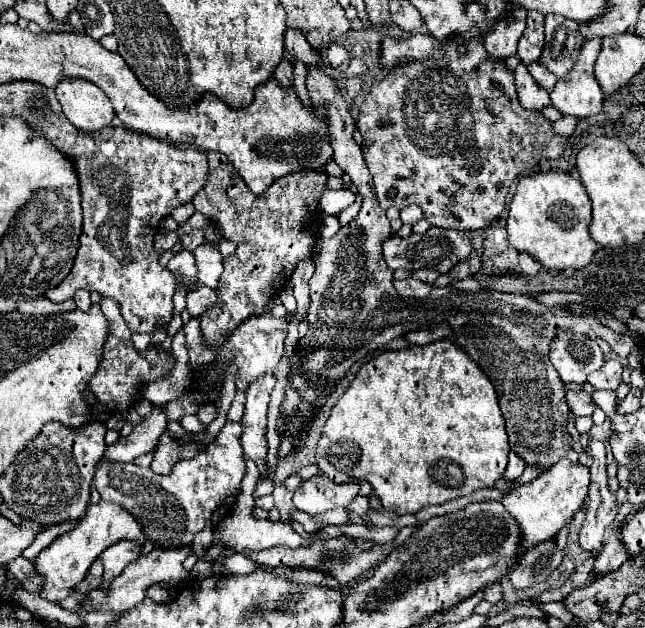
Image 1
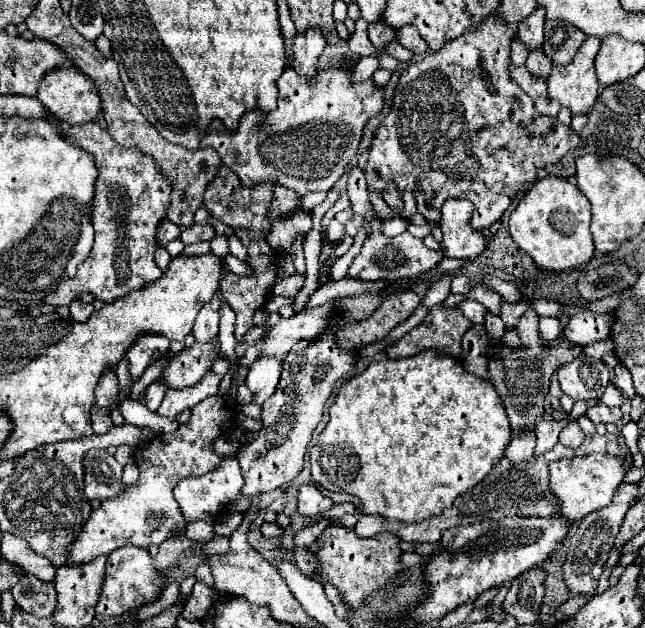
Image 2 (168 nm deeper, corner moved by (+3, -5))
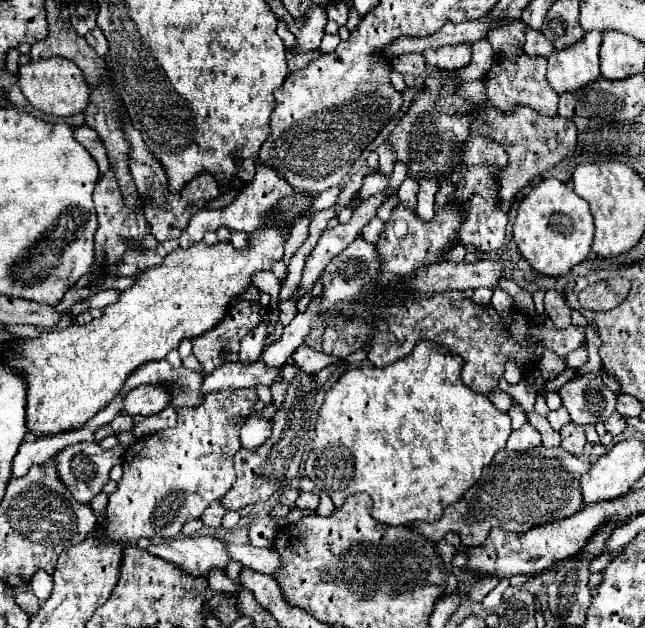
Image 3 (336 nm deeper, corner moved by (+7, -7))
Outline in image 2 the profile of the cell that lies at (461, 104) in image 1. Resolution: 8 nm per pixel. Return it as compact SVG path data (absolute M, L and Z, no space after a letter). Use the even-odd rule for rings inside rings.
M492 11L488 17L484 17L476 27L464 31L460 37L448 41L440 51L424 57L422 61L418 63L412 63L410 67L406 67L400 75L400 83L398 83L398 89L396 89L396 97L394 97L394 103L392 103L392 109L390 113L386 115L386 119L382 121L374 141L372 141L372 147L370 147L370 159L366 163L366 181L368 181L368 189L370 193L382 193L386 183L388 181L394 181L400 189L400 193L404 191L410 191L414 193L416 201L418 201L418 213L422 213L428 221L432 223L438 223L440 219L440 207L444 205L444 201L448 197L460 197L460 199L470 199L476 207L474 211L474 217L472 217L472 227L476 229L488 229L490 225L494 225L502 215L504 211L510 207L512 199L516 197L518 191L526 191L538 177L538 171L544 169L546 165L554 165L558 163L570 149L574 149L580 141L578 133L572 131L570 125L562 125L556 117L548 117L548 115L540 115L536 109L534 109L534 103L532 99L508 77L508 65L510 65L510 41L514 39L514 31L508 27L508 23L498 15L498 11Z

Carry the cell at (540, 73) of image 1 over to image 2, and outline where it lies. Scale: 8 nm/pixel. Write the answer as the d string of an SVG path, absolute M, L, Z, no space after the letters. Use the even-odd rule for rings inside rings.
M534 49L530 51L528 55L528 61L526 61L526 67L536 73L536 75L542 75L542 77L548 77L550 69L552 69L552 61L546 57L546 53L542 49Z

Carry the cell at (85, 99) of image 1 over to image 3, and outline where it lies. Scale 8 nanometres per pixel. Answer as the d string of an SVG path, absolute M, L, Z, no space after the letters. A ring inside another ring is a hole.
M50 57L44 61L30 61L20 67L20 89L24 97L30 101L30 105L38 111L42 111L48 117L72 117L88 107L90 91L84 81L84 75L76 63L62 59L62 57Z

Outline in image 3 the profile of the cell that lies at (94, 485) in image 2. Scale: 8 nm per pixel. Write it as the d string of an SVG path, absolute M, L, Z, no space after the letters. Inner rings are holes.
M76 443L72 447L66 447L60 455L56 455L58 475L64 481L64 485L72 491L72 495L78 503L90 503L90 499L96 497L102 491L102 487L108 483L112 467L121 464L123 460L123 446L118 445L110 451L106 451L98 443Z

